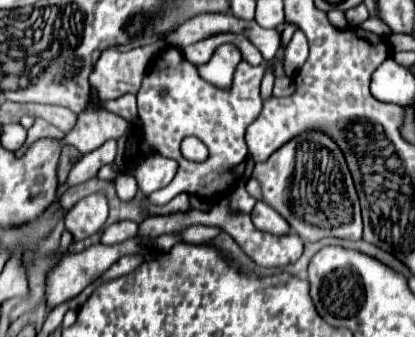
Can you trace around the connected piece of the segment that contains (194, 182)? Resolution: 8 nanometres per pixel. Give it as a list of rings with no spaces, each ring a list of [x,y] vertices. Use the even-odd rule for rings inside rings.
[[[166,47],[158,53],[158,59],[152,63],[150,73],[142,81],[138,91],[138,117],[142,119],[142,137],[148,145],[164,157],[172,157],[178,161],[180,169],[174,181],[150,195],[152,203],[166,205],[178,193],[190,193],[198,197],[206,197],[206,185],[226,185],[228,171],[246,159],[246,143],[244,133],[250,123],[258,119],[262,113],[262,99],[260,99],[260,81],[268,69],[268,63],[254,67],[246,61],[240,61],[234,83],[230,91],[222,91],[200,79],[196,65],[186,61],[178,49]],[[184,137],[198,137],[210,151],[204,163],[188,161],[180,153],[180,143]]]

